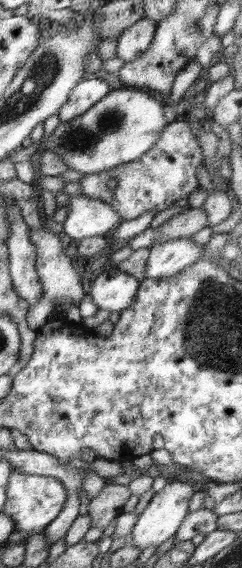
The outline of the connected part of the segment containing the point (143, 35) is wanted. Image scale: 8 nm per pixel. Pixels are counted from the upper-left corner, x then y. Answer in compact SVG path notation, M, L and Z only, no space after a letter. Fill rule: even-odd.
M146 17L138 20L117 38L117 57L125 62L136 60L151 47L155 30L156 24L152 20Z

